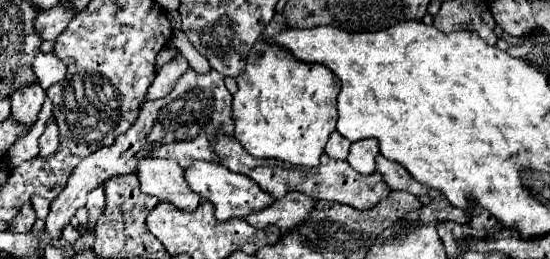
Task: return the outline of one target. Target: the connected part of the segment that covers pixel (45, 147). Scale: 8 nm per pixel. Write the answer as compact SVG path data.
M49 117L43 135L39 137L39 155L41 157L51 157L59 149L59 129L53 117Z

